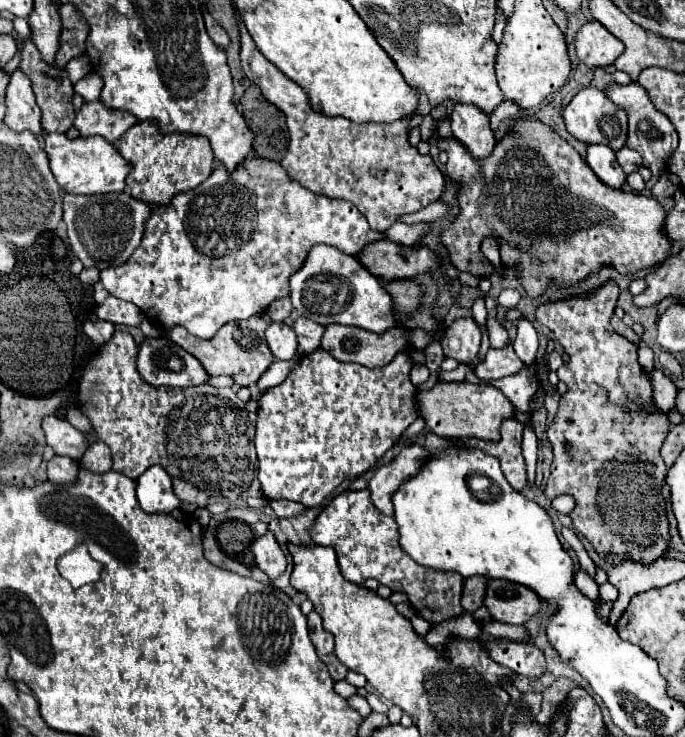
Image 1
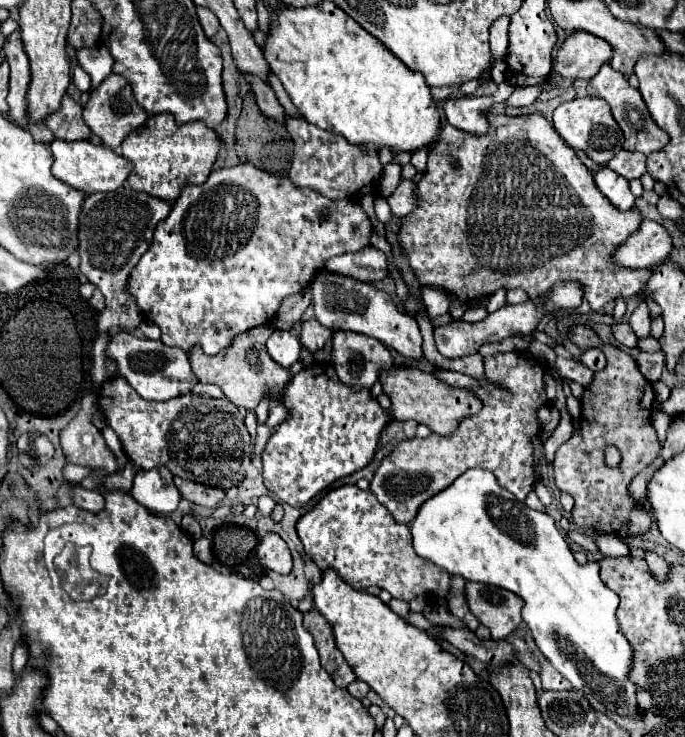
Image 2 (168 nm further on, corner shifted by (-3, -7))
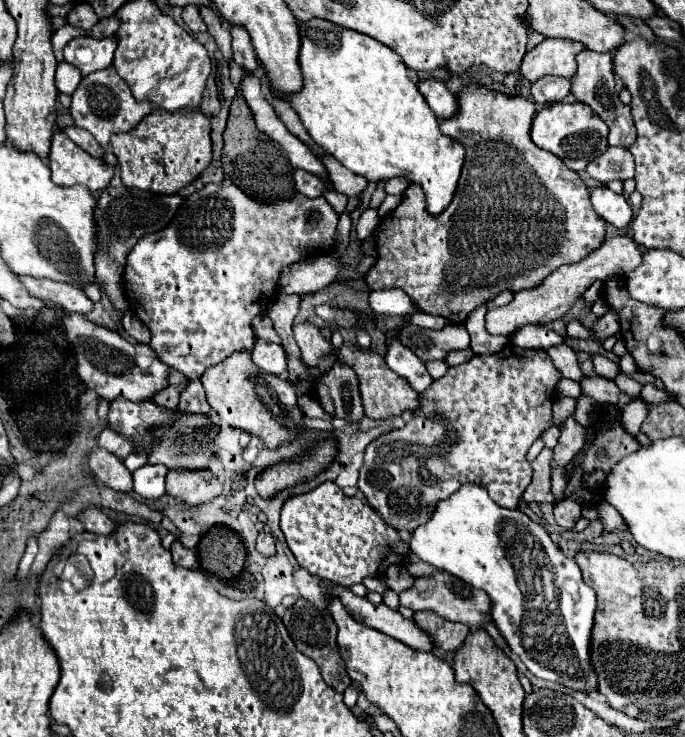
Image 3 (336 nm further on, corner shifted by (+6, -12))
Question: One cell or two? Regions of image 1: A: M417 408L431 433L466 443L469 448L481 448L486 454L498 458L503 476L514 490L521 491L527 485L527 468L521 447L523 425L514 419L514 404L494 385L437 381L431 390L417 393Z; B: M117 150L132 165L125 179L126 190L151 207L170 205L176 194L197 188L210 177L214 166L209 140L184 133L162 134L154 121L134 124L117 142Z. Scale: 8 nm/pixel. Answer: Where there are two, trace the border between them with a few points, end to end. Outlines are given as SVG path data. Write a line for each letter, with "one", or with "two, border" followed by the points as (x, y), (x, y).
A: two, border (513, 419), (507, 419), (500, 426), (500, 437), (495, 441), (471, 436), (453, 439)
B: one

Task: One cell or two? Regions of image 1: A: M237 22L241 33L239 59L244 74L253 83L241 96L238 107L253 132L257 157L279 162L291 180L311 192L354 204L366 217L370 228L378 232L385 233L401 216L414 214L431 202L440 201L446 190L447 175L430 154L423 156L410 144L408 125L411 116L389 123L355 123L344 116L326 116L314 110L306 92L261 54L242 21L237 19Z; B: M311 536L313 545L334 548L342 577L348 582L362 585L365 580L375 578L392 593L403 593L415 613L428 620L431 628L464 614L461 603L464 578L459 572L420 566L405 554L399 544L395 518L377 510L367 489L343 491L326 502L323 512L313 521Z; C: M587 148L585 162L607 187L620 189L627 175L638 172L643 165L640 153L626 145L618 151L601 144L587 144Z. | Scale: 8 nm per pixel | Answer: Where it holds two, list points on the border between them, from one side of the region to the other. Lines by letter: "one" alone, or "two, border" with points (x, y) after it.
A: two, border (253, 83), (257, 85), (261, 93), (285, 117), (288, 144), (286, 155), (279, 162)
B: one
C: two, border (616, 151), (616, 161), (627, 174)

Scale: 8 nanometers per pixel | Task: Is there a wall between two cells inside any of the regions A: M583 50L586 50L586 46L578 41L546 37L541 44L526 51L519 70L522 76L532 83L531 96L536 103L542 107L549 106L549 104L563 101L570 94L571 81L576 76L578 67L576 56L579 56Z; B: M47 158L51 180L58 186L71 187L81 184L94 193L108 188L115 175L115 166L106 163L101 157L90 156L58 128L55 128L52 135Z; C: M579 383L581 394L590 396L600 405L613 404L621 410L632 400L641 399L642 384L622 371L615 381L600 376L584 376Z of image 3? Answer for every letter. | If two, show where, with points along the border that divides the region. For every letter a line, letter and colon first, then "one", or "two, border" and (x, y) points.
A: two, border (571, 80), (559, 75), (543, 75), (532, 83)
B: one
C: two, border (615, 381), (614, 383), (617, 387), (628, 395), (639, 396)

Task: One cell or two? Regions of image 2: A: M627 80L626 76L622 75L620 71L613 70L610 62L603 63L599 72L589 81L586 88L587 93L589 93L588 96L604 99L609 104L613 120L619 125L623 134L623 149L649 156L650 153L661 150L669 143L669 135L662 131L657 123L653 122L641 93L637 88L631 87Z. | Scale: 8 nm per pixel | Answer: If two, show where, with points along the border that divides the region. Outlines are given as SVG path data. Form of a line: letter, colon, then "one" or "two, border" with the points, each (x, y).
A: one

